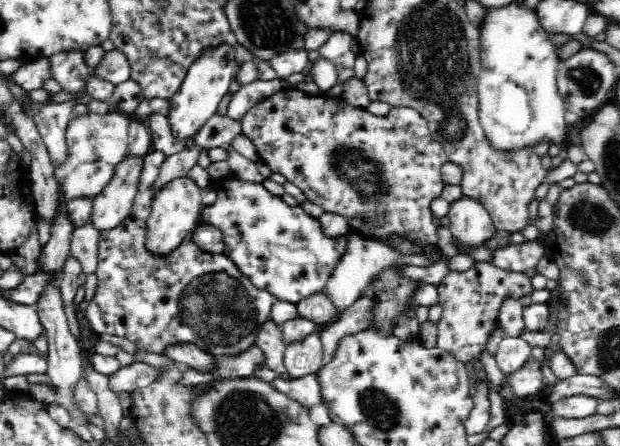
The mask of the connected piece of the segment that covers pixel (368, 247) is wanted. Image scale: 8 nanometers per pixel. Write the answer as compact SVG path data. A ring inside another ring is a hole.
M359 234L349 236L349 244L345 256L341 258L341 262L337 264L336 271L330 276L328 282L323 289L323 295L329 297L333 309L342 314L346 309L353 305L357 297L361 296L362 289L365 288L370 280L386 266L392 264L408 264L418 267L429 267L435 264L429 256L425 254L399 254L391 250L385 242L377 241L377 239L363 238Z

